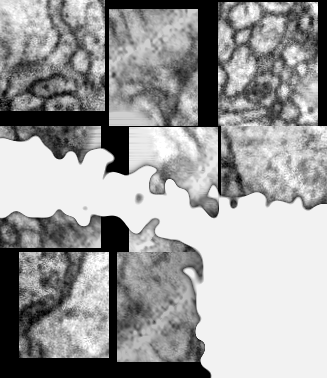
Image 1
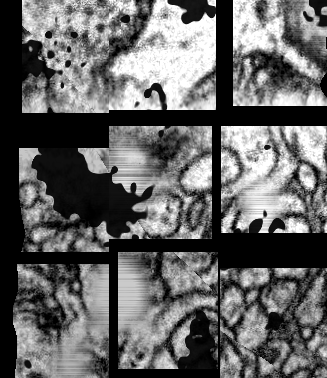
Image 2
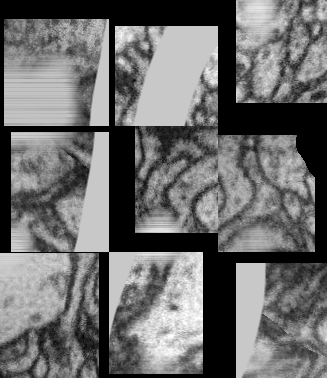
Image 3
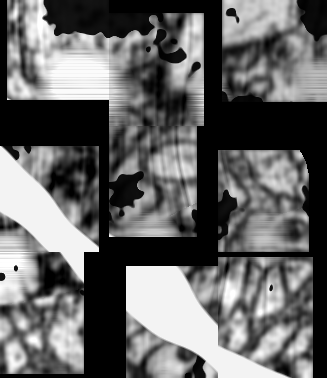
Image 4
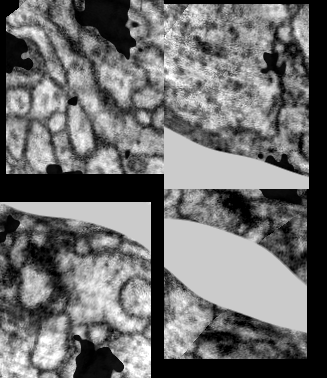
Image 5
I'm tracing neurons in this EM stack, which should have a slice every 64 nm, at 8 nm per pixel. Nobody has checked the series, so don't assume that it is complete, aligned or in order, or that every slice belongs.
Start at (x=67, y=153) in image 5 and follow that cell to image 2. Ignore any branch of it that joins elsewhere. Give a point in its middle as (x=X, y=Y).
(x=232, y=305)

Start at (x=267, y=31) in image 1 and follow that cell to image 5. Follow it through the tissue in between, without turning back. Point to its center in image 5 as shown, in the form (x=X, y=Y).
(x=12, y=133)

